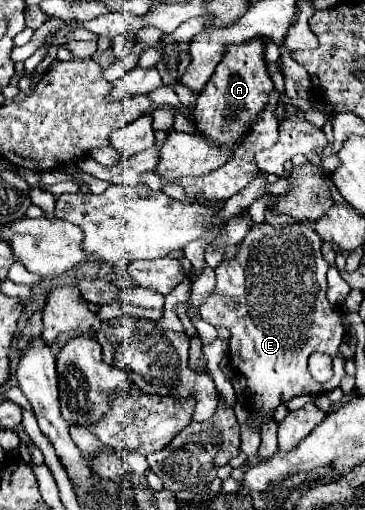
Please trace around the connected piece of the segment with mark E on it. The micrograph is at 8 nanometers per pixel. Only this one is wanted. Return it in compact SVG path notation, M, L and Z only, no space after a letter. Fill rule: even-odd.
M287 222L287 224L259 224L243 240L239 256L235 260L223 260L215 270L217 288L221 290L219 298L207 298L199 306L199 314L205 322L213 326L225 326L231 332L229 342L229 366L247 378L247 388L251 392L249 418L247 424L261 432L263 418L273 418L273 412L279 404L301 396L301 394L325 394L339 386L345 376L343 360L337 358L339 344L343 342L345 328L341 324L343 314L329 304L327 292L327 262L321 256L321 238L317 232L305 224ZM313 352L323 352L333 356L333 378L325 384L319 384L311 378L307 370L307 360Z

